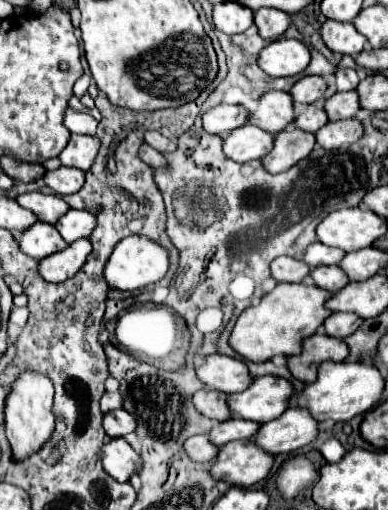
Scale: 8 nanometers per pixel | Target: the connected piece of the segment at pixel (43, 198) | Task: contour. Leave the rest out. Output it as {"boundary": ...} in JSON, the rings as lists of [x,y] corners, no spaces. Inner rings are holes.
{"boundary":[[[42,192],[22,194],[22,196],[16,198],[16,202],[18,202],[22,208],[32,210],[32,212],[38,216],[38,220],[48,222],[48,224],[56,224],[56,222],[70,210],[70,206],[68,206],[60,196],[42,194]]]}

